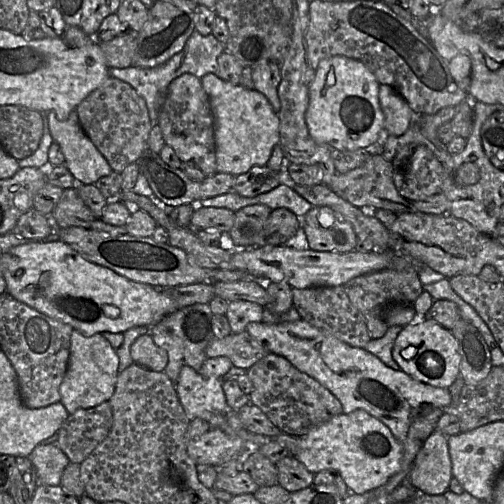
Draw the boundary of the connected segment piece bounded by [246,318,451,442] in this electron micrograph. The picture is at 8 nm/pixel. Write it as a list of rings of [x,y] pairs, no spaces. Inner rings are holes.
[[[301,318],[279,324],[251,322],[246,332],[266,351],[286,358],[299,371],[327,388],[340,401],[344,413],[366,411],[383,422],[400,442],[421,413],[432,408],[442,409],[451,403],[447,388],[434,387],[402,370],[393,370],[364,348],[350,346]]]

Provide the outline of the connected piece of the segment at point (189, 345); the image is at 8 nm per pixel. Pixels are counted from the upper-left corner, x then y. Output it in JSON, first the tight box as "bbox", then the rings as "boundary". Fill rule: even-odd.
{"bbox":[115,304,214,384],"boundary":[[[193,304],[178,309],[152,327],[134,327],[125,331],[122,345],[115,349],[119,358],[118,372],[121,373],[134,362],[130,354],[130,347],[137,337],[147,333],[152,336],[157,346],[166,351],[168,362],[163,371],[173,384],[176,384],[183,366],[190,366],[199,372],[202,364],[207,359],[205,349],[214,338],[211,324],[212,316],[213,313],[209,304]]]}

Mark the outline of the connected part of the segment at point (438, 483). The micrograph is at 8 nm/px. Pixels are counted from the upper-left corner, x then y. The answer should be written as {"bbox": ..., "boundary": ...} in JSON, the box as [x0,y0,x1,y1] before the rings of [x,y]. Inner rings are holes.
{"bbox":[408,429,453,495],"boundary":[[[435,429],[423,442],[408,473],[417,491],[439,495],[449,489],[453,475],[447,438]]]}

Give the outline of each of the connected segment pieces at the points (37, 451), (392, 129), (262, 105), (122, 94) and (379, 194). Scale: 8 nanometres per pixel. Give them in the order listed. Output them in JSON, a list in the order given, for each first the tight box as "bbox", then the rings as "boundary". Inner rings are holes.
[{"bbox":[28,444,69,485],"boundary":[[[38,444],[28,456],[36,470],[38,485],[60,485],[61,476],[69,459],[53,444]]]},{"bbox":[378,85,416,136],"boundary":[[[379,85],[378,100],[384,115],[384,129],[386,134],[393,136],[402,135],[413,123],[413,117],[416,114],[387,85]]]},{"bbox":[201,74,279,176],"boundary":[[[215,74],[204,75],[201,83],[209,97],[213,113],[216,171],[238,176],[254,166],[265,166],[273,148],[279,144],[279,119],[265,96],[254,89],[246,89],[239,84],[223,81]]]},{"bbox":[76,77,152,174],"boundary":[[[108,77],[76,107],[79,122],[98,151],[113,171],[121,174],[132,163],[136,163],[148,148],[152,128],[147,106],[141,96],[128,83]]]},{"bbox":[328,155,410,214],"boundary":[[[372,155],[366,162],[346,173],[336,173],[328,187],[339,197],[362,211],[384,209],[396,214],[410,210],[409,200],[401,197],[392,180],[391,163],[381,155]]]}]

